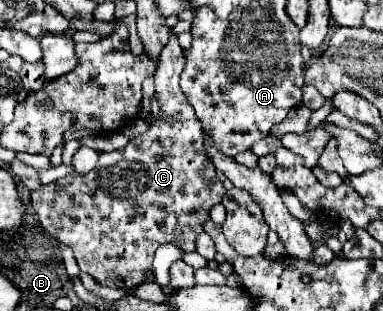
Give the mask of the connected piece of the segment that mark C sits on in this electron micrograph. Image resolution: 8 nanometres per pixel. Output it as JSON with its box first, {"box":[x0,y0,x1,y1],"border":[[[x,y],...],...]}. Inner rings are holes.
{"box":[31,34,223,288],"border":[[[171,34],[163,52],[159,54],[155,70],[155,96],[159,102],[159,116],[151,120],[149,130],[129,140],[123,150],[113,150],[99,156],[97,166],[87,174],[67,174],[65,178],[45,184],[31,192],[31,204],[43,228],[61,244],[67,244],[79,268],[91,274],[101,286],[109,288],[133,288],[145,280],[145,270],[153,262],[153,254],[159,244],[175,242],[185,252],[195,250],[195,238],[203,232],[209,210],[223,194],[223,182],[217,178],[215,166],[207,156],[205,130],[197,120],[193,108],[185,100],[179,88],[179,74],[183,70],[183,50],[177,36]]]}

